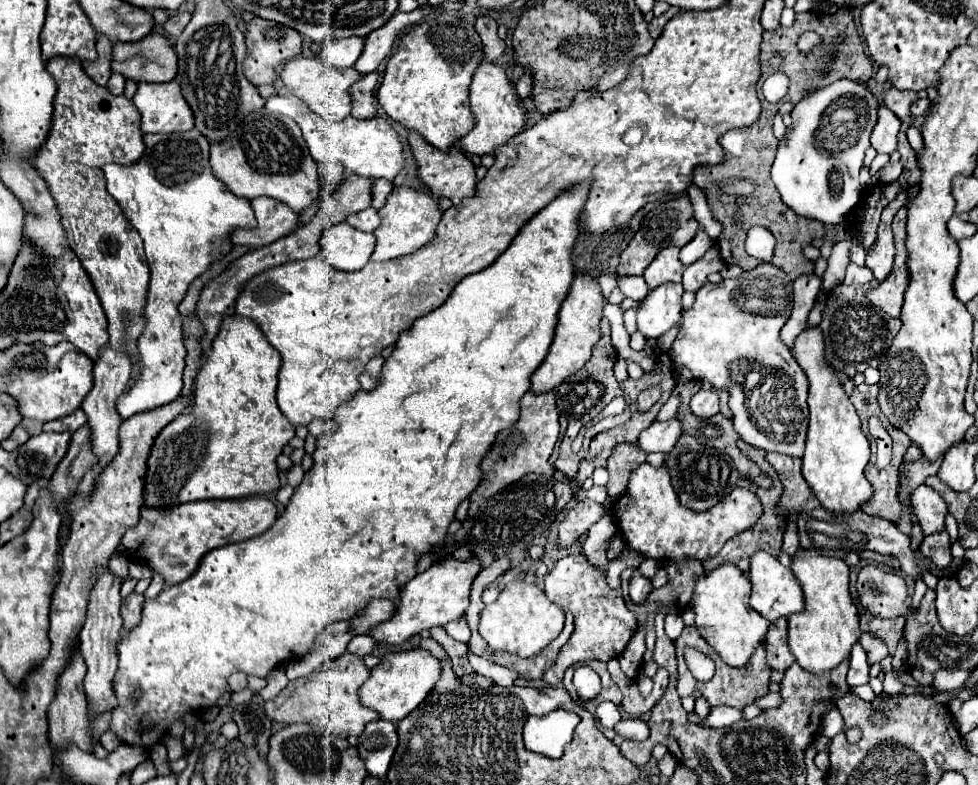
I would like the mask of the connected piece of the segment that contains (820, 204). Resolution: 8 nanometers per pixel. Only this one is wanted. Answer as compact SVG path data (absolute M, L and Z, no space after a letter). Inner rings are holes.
M841 78L829 86L809 90L791 116L793 124L779 140L771 178L789 208L799 216L815 218L823 224L839 224L847 212L861 200L859 170L865 150L871 146L869 136L877 122L879 100L867 84ZM833 148L833 154L827 150Z

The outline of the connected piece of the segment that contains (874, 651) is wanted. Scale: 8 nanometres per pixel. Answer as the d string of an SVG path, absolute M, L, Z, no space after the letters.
M863 632L861 638L859 638L859 644L861 644L863 650L867 652L867 660L869 660L869 664L881 662L881 660L887 656L885 642L883 642L879 636L873 636L873 634L869 634L869 632Z

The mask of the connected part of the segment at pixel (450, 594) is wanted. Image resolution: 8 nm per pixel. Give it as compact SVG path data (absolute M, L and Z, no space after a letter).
M477 556L471 560L441 560L433 564L429 570L417 574L401 588L401 596L393 616L387 622L381 622L379 626L371 628L369 636L373 636L377 642L401 646L411 636L417 636L423 630L429 630L433 626L445 626L453 620L459 620L465 614L465 608L469 606L471 584L481 568L483 566Z

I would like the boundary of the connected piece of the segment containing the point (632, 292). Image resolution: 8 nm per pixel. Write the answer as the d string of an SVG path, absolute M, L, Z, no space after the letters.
M617 276L617 288L633 300L643 300L647 296L647 284L643 276Z

